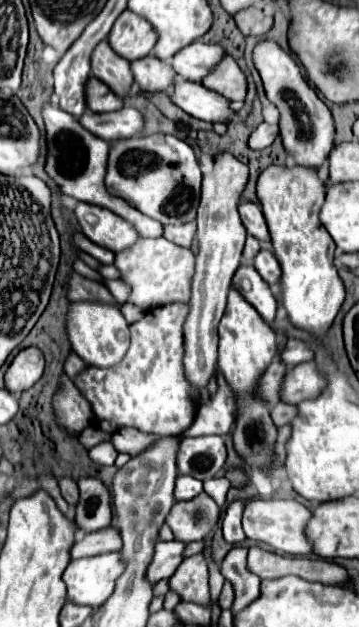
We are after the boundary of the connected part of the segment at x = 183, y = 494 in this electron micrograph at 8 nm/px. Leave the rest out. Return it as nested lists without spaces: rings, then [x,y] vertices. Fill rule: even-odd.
[[[178,475],[176,487],[174,487],[174,501],[188,501],[194,499],[202,491],[202,481],[190,477],[190,475]]]

